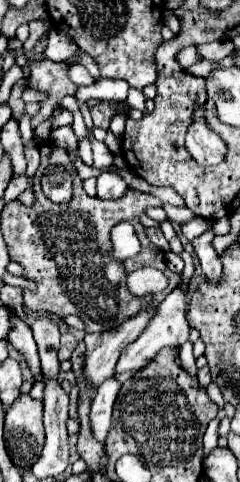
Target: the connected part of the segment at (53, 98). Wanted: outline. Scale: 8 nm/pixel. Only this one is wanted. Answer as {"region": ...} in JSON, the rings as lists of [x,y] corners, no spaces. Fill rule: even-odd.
{"region":[[[48,59],[34,61],[30,67],[30,87],[48,93],[46,99],[40,101],[40,111],[32,117],[32,129],[36,129],[42,121],[46,121],[52,113],[52,107],[62,101],[64,95],[74,95],[76,85],[66,77],[66,63],[52,63]]]}

